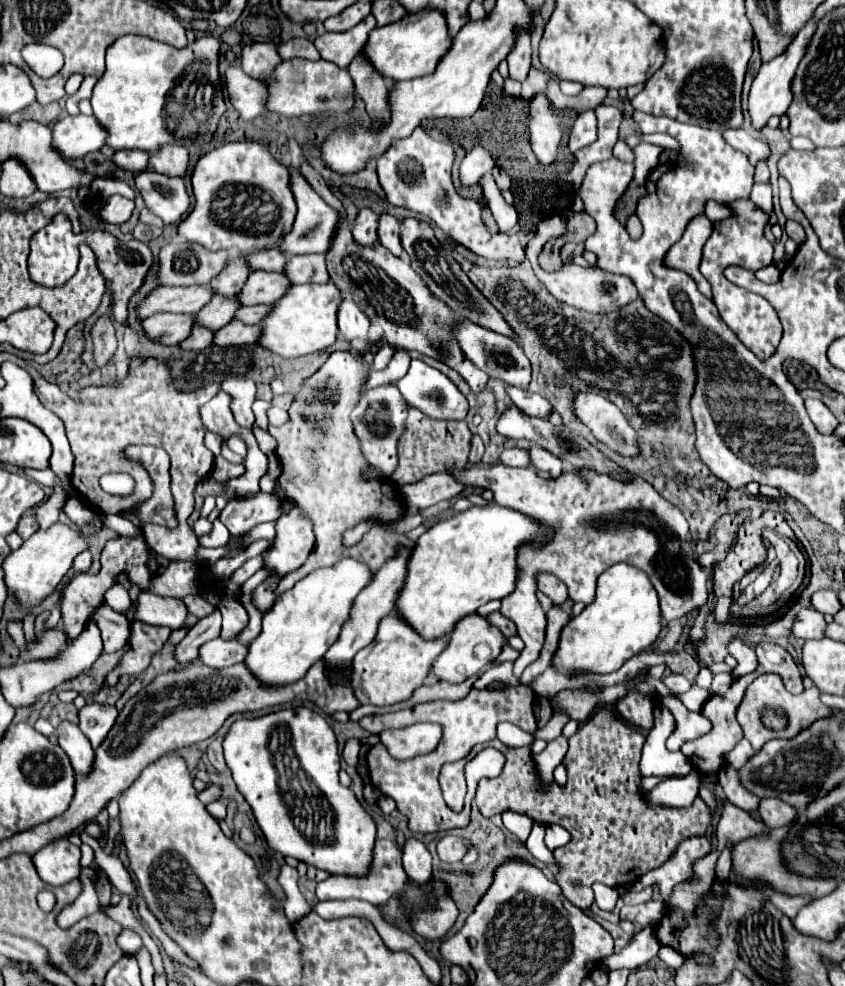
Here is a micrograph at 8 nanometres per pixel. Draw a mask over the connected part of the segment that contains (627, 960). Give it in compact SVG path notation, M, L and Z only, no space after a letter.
M643 928L625 948L621 954L611 954L601 960L601 964L607 970L617 970L617 968L637 968L647 964L651 958L657 956L659 950L659 940L655 936L653 928Z

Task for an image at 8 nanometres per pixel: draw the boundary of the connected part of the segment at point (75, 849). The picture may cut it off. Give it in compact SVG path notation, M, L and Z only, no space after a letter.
M67 838L53 840L33 854L33 864L41 880L51 886L63 886L69 884L69 880L77 880L81 872L79 860L79 846L71 844Z

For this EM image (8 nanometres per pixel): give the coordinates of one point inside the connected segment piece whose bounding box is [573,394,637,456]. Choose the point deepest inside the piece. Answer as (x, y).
(608, 425)

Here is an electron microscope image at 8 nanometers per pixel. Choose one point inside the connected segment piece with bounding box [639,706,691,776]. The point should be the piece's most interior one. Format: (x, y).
(656, 761)

